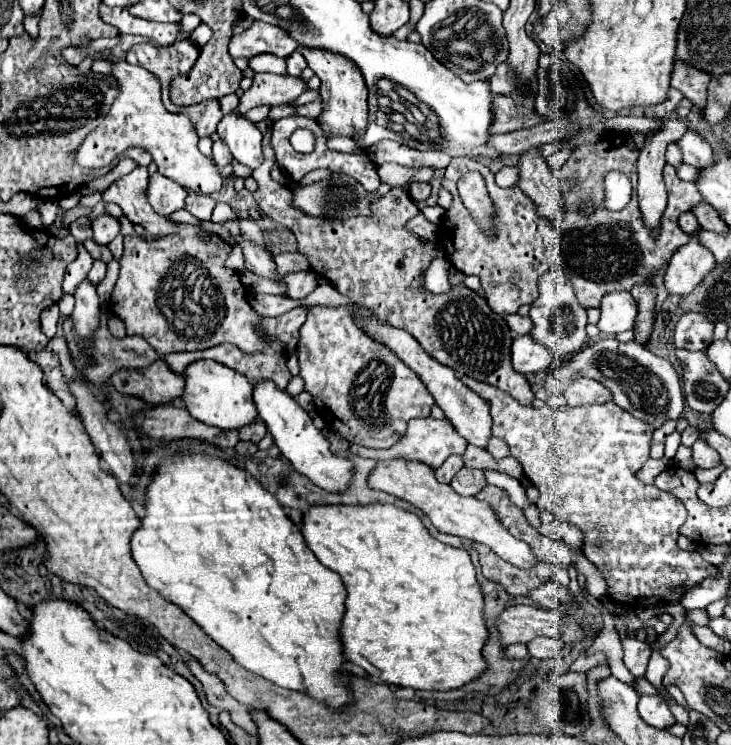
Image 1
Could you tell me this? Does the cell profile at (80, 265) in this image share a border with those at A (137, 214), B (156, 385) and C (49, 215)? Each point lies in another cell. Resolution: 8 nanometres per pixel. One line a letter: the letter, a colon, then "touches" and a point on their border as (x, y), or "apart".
A: apart
B: apart
C: apart

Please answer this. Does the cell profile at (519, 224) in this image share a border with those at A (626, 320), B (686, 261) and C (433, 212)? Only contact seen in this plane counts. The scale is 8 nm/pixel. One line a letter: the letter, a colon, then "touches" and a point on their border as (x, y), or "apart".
A: touches (610, 292)
B: touches (679, 247)
C: touches (443, 217)

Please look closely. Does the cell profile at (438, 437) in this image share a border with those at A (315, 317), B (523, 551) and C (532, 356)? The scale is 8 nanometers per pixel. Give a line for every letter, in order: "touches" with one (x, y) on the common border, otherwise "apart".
A: touches (408, 422)
B: touches (408, 459)
C: apart

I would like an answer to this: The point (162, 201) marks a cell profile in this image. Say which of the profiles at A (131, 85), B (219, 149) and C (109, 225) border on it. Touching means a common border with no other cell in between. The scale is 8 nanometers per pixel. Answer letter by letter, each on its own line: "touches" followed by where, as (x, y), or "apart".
A: touches (173, 180)
B: apart
C: apart

